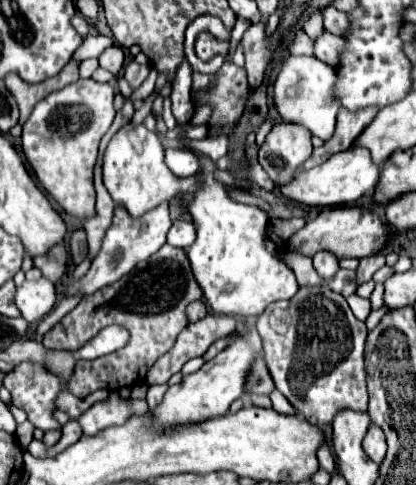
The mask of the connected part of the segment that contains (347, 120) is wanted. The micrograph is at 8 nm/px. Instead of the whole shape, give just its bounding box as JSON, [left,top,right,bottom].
[301,108,377,170]

